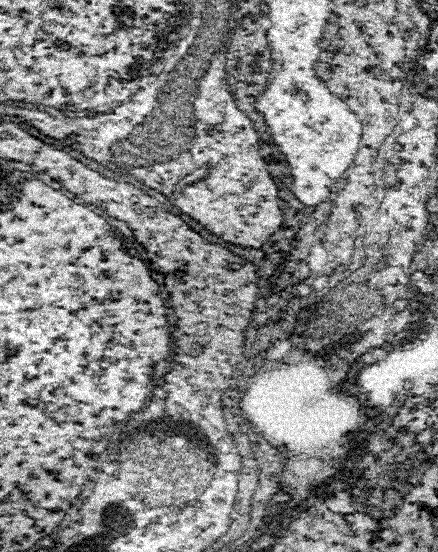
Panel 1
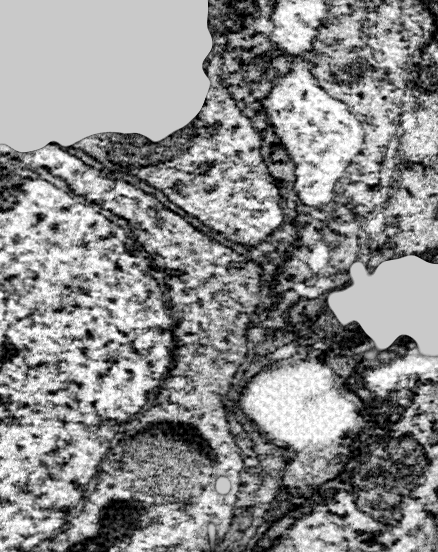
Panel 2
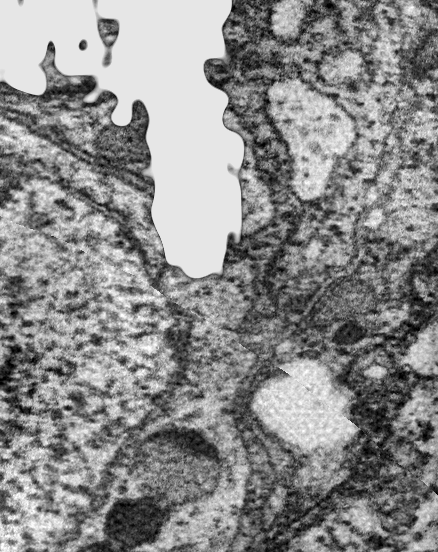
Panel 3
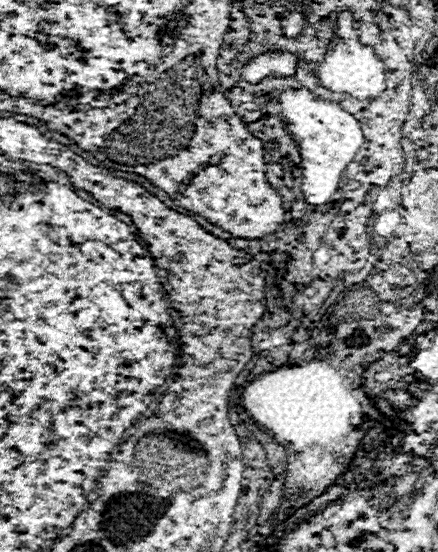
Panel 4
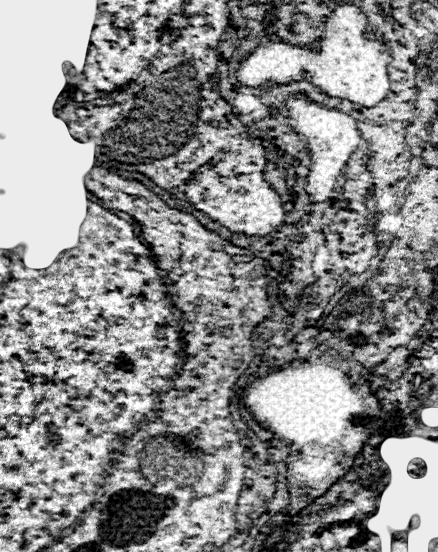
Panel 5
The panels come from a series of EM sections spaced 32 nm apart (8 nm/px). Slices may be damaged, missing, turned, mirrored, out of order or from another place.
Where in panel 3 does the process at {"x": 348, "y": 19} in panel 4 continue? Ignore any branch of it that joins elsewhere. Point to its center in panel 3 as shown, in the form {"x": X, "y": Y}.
{"x": 346, "y": 68}

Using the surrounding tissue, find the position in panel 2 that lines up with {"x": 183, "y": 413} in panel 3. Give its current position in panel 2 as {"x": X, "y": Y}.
{"x": 175, "y": 408}

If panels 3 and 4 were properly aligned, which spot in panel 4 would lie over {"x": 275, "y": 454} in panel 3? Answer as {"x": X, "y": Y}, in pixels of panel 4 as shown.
{"x": 267, "y": 449}

